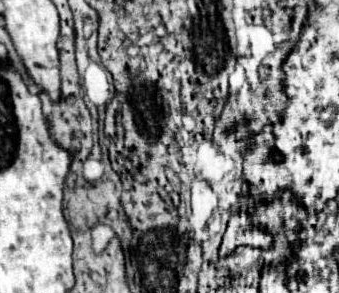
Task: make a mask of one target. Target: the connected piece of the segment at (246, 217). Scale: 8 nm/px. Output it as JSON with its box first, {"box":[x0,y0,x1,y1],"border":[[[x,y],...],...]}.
{"box":[219,209,273,257],"border":[[[239,209],[231,215],[219,247],[219,257],[227,257],[235,253],[235,249],[241,245],[259,247],[259,249],[271,249],[273,245],[273,235],[269,231],[263,231],[263,227],[255,223],[251,211],[247,209]]]}

